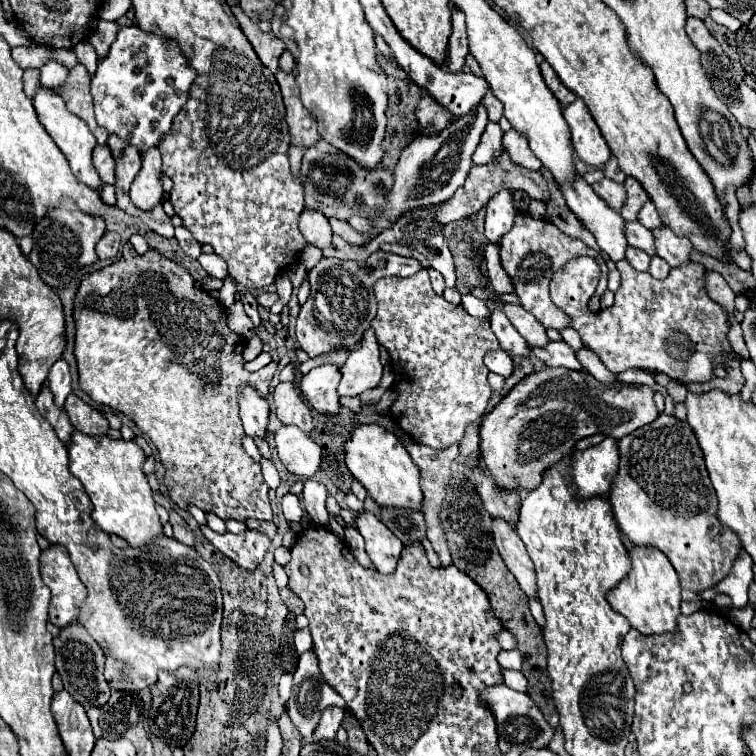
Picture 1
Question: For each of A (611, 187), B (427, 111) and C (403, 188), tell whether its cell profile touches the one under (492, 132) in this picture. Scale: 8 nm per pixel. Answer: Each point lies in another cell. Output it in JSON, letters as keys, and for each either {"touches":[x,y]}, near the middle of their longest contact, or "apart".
{"A":"apart","B":"apart","C":{"touches":[478,143]}}

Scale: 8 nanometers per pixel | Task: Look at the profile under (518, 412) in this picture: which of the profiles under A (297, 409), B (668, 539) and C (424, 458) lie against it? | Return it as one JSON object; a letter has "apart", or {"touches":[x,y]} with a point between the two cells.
{"A":"apart","B":{"touches":[639,427]},"C":"apart"}

